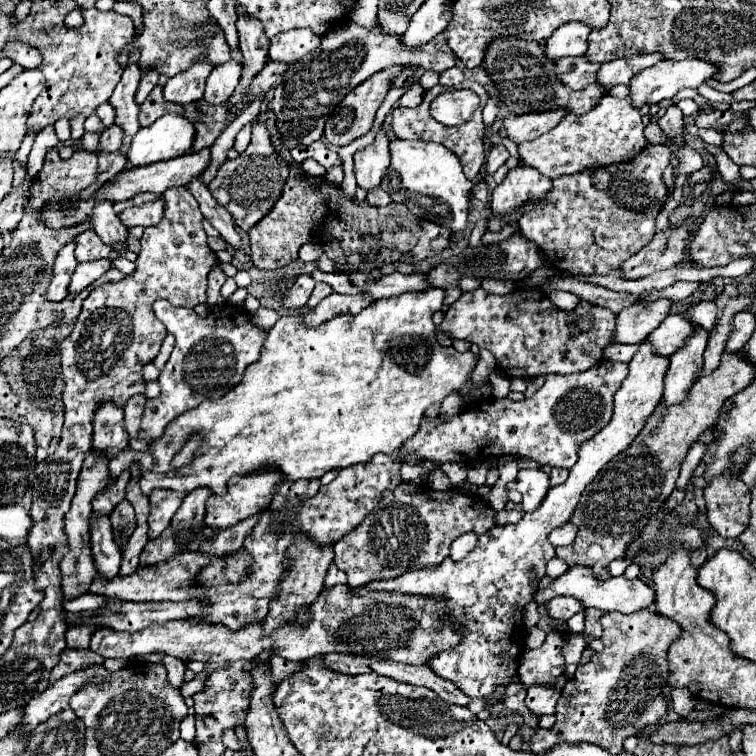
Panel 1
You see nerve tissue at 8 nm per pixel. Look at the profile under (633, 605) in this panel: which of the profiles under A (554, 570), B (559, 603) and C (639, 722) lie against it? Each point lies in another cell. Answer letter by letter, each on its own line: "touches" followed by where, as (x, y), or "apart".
A: touches (560, 575)
B: touches (569, 596)
C: touches (625, 614)

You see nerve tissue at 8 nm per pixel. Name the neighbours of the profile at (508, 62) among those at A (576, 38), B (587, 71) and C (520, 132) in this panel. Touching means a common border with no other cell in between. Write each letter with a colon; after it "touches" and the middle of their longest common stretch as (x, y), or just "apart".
A: touches (547, 54)
B: touches (565, 83)
C: touches (541, 111)

